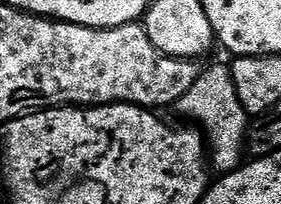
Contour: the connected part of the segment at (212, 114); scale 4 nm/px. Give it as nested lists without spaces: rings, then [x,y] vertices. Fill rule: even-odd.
[[[224,63],[217,64],[214,68],[206,67],[195,86],[191,86],[187,94],[183,94],[175,108],[189,119],[186,121],[199,126],[207,141],[212,167],[214,164],[221,174],[228,174],[242,167],[241,155],[246,155],[247,152],[247,117],[239,102],[239,94],[235,94],[235,82]]]

